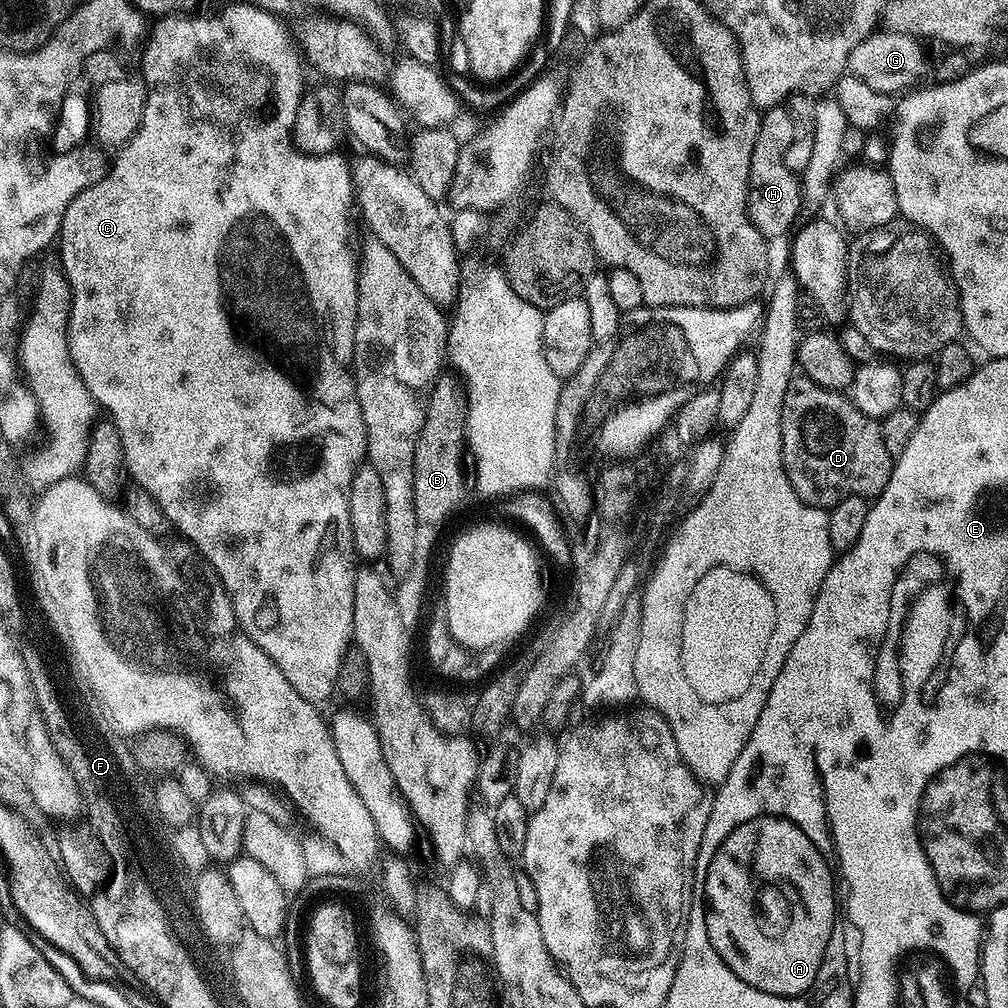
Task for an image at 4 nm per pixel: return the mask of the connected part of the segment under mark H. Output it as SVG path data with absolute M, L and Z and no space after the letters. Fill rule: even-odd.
M784 106L763 109L758 138L754 142L754 154L750 158L748 213L752 225L766 238L787 237L793 231L804 204L801 177L797 173L795 176L788 165L788 151L796 140L796 120L786 109Z

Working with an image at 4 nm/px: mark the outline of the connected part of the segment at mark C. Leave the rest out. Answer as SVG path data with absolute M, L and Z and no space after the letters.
M244 2L244 4L228 4L228 5L226 5L226 6L225 6L225 8L220 8L220 9L218 9L218 10L217 10L217 12L212 12L212 13L210 13L210 14L209 14L209 16L188 16L188 15L192 15L192 14L173 14L173 15L170 15L170 16L161 16L161 17L159 17L159 19L157 19L157 20L156 20L156 21L155 21L155 23L153 23L153 24L156 24L156 25L154 25L154 26L153 26L153 28L152 28L152 25L151 25L151 28L150 28L150 31L149 31L149 32L148 32L148 33L147 33L147 36L146 36L146 43L145 43L145 46L144 46L144 51L143 51L143 53L142 53L142 73L143 73L143 72L144 72L144 74L142 74L142 81L143 81L143 84L144 84L144 85L145 85L145 87L146 87L146 88L147 88L147 96L146 96L146 98L145 98L145 110L144 110L144 113L143 113L143 114L142 114L142 118L141 118L141 124L140 124L140 125L139 125L139 126L138 126L138 128L137 128L137 132L136 132L136 133L135 133L135 134L134 134L134 135L133 135L133 136L132 136L132 137L131 137L131 138L129 138L129 140L128 140L128 142L127 142L127 144L125 144L125 146L124 146L124 147L122 147L122 148L120 148L120 149L119 149L119 151L117 151L117 152L116 152L116 153L115 153L115 156L116 156L116 160L115 160L115 156L114 156L114 159L113 159L113 160L112 160L112 161L111 161L111 164L110 164L110 167L109 167L109 169L108 169L108 172L107 172L107 174L105 174L105 177L104 177L104 178L102 178L102 180L101 180L101 181L99 181L99 182L97 182L97 184L96 184L96 185L92 185L92 186L90 186L90 187L89 187L89 188L88 188L88 189L86 189L86 190L82 190L82 191L81 191L81 192L80 192L80 193L79 193L79 194L78 194L78 195L77 195L77 196L76 196L76 197L74 197L74 198L73 198L73 200L72 200L72 201L71 201L71 202L70 202L70 204L69 204L69 205L68 205L68 206L67 206L67 208L66 208L66 212L65 212L65 214L64 214L64 217L63 217L63 218L62 218L62 220L61 220L61 226L60 226L60 234L59 234L59 237L58 237L58 251L59 251L59 254L60 254L60 265L61 265L61 267L62 267L62 268L63 268L63 269L64 269L64 274L65 274L65 276L66 276L66 278L67 278L67 279L68 279L68 280L69 280L69 286L70 286L70 290L71 290L71 291L72 291L72 309L70 309L70 310L69 310L69 322L68 322L68 348L69 348L69 358L70 358L70 359L71 359L71 360L72 360L72 362L73 362L73 366L74 366L74 367L76 367L76 368L77 368L77 372L78 372L78 374L79 374L79 375L80 375L80 376L81 376L81 380L82 380L82 382L84 382L84 383L85 383L85 386L86 386L86 390L88 390L88 391L89 391L89 394L90 394L90 395L91 395L91 396L92 396L92 399L94 399L94 400L95 400L95 402L96 402L96 404L97 404L97 405L99 405L99 407L100 407L100 408L101 408L101 409L103 409L103 411L104 411L104 408L105 408L105 410L106 410L106 411L108 411L108 412L105 412L105 413L106 413L106 416L107 416L107 419L109 419L109 420L111 420L111 421L112 421L112 424L113 424L113 426L115 426L115 428L116 428L116 429L117 429L117 430L118 430L118 438L122 438L122 446L123 446L123 447L124 447L124 466L125 466L125 469L126 469L126 472L127 472L127 475L129 475L129 474L130 474L130 475L132 475L132 477L131 477L131 479L132 479L132 480L133 480L133 481L134 481L134 482L135 482L135 484L137 484L137 485L138 485L138 486L142 486L142 487L143 487L143 488L145 488L145 489L146 489L146 491L148 491L148 493L150 493L150 494L151 494L151 495L152 495L152 497L153 497L153 498L154 498L154 499L156 499L156 501L157 501L157 502L158 502L158 506L159 506L159 507L160 507L160 509L161 509L161 510L162 510L162 514L166 514L166 518L167 518L167 519L168 519L168 523L169 523L169 525L171 525L171 527L172 527L172 528L173 528L173 529L175 529L175 528L177 528L177 530L178 530L178 531L180 531L180 532L181 532L181 534L182 534L182 535L184 535L184 536L185 536L185 538L186 538L186 539L188 539L188 540L189 540L189 542L190 542L190 543L192 543L192 544L193 544L193 546L194 546L194 547L196 547L196 548L197 548L197 550L198 550L198 551L200 551L200 552L201 552L201 554L202 554L202 555L204 555L204 560L205 560L205 562L206 562L206 563L208 563L208 564L209 564L209 566L210 566L210 567L212 567L212 568L213 568L213 570L214 570L214 571L216 571L216 576L217 576L217 578L218 578L218 579L220 579L220 580L217 580L217 581L218 581L218 582L219 582L219 585L220 585L220 586L221 586L221 587L222 587L222 588L223 588L223 589L224 589L224 591L225 591L225 592L227 592L227 593L228 593L228 595L229 595L229 596L231 596L231 598L232 598L232 609L233 609L233 610L234 610L234 614L235 614L235 615L236 615L236 623L237 623L237 625L238 625L238 627L239 627L239 629L240 629L240 631L241 631L241 632L244 632L244 633L246 633L246 635L248 635L248 636L249 636L249 637L250 637L250 638L251 638L251 639L252 639L252 640L253 640L253 642L255 642L255 644L256 644L256 645L258 645L258 646L259 646L259 647L260 647L260 649L262 649L262 650L263 650L263 651L264 651L264 652L265 652L265 653L266 653L266 654L267 654L267 656L268 656L268 657L269 657L269 658L270 658L270 659L272 659L272 661L273 661L273 662L274 662L274 666L278 666L278 670L282 670L282 674L286 674L286 682L290 682L290 686L294 686L294 690L298 690L298 694L302 694L302 698L306 698L306 699L307 699L307 700L308 700L308 701L310 701L310 703L312 703L312 704L315 704L315 705L317 705L317 706L320 706L320 705L323 705L323 703L322 703L322 702L323 702L323 700L328 700L328 699L330 699L330 698L331 698L331 696L332 696L332 691L333 691L333 692L334 692L334 693L335 693L335 692L336 692L336 691L337 691L337 688L338 688L338 681L339 681L339 678L340 678L340 667L341 667L341 666L342 666L342 658L343 658L343 657L344 657L344 655L345 655L345 654L346 654L346 650L347 650L347 649L348 649L348 647L350 647L350 645L351 645L351 644L352 644L352 643L353 643L353 639L352 639L352 607L353 607L353 606L354 606L354 578L355 578L355 577L356 577L356 573L355 573L355 571L356 571L356 569L357 569L357 567L358 567L358 553L357 553L357 551L356 551L356 547L354 547L354 545L352 545L352 527L351 527L351 526L350 526L350 502L349 502L349 501L348 501L348 495L349 495L349 494L350 494L350 482L351 482L351 481L352 481L352 479L353 479L353 478L354 478L354 474L355 474L355 473L356 473L356 470L357 470L357 468L359 468L359 467L361 467L361 464L362 464L362 461L363 461L363 460L364 460L364 459L365 459L365 456L366 456L366 453L367 453L367 451L368 451L368 435L367 435L367 434L366 434L366 426L365 426L365 425L364 425L364 419L363 419L363 418L362 418L362 406L361 406L361 405L360 405L360 403L359 403L359 402L358 402L358 398L357 398L357 397L356 397L356 378L355 378L355 375L354 375L354 372L353 372L353 369L352 369L352 367L353 367L353 364L354 364L354 357L355 357L355 355L356 355L356 315L357 315L357 314L358 314L358 288L359 288L359 286L358 286L358 285L357 285L357 284L356 284L356 283L357 283L357 282L358 282L358 280L359 280L359 278L360 278L360 269L359 269L359 267L358 267L358 252L357 252L357 254L356 254L356 252L355 252L355 250L354 250L354 249L352 249L352 244L351 244L351 240L352 240L352 210L353 210L353 214L354 214L354 201L355 201L355 200L356 200L356 199L357 199L357 197L356 197L356 186L355 186L355 183L354 183L354 168L353 168L353 165L352 165L352 164L351 164L351 163L350 163L350 162L349 162L349 165L348 165L348 160L347 160L347 158L346 158L346 157L344 157L344 156L340 156L340 155L341 155L341 153L340 153L340 152L339 152L339 151L335 151L335 152L327 152L327 153L326 153L326 154L322 154L322 155L321 155L321 156L311 156L311 154L310 154L310 153L309 153L309 152L302 152L302 151L300 151L300 149L299 149L299 148L297 148L297 146L296 146L296 141L295 141L295 140L293 140L293 138L292 138L292 132L293 132L293 131L294 131L294 124L295 124L295 122L296 122L296 115L297 115L297 114L298 114L298 110L299 110L299 106L300 106L300 101L301 101L301 100L303 100L303 99L304 99L304 97L305 97L305 95L306 95L306 89L304 89L304 68L305 68L305 69L306 69L306 60L305 60L305 57L304 57L304 56L303 56L303 55L302 55L302 52L301 52L301 49L300 49L300 48L298 48L298 49L296 49L296 44L295 44L295 42L294 42L294 41L292 41L292 36L291 36L291 34L290 34L290 33L288 33L288 32L287 32L287 30L286 30L286 29L284 29L284 24L285 24L285 21L284 21L284 20L283 20L283 19L281 19L281 17L280 17L280 16L279 16L279 15L276 15L276 14L273 14L273 13L271 13L271 12L267 12L267 11L266 11L266 10L262 10L262 9L261 9L261 8L255 8L255 7L254 7L254 6L253 6L253 5L252 5L252 3L251 3L251 2Z

